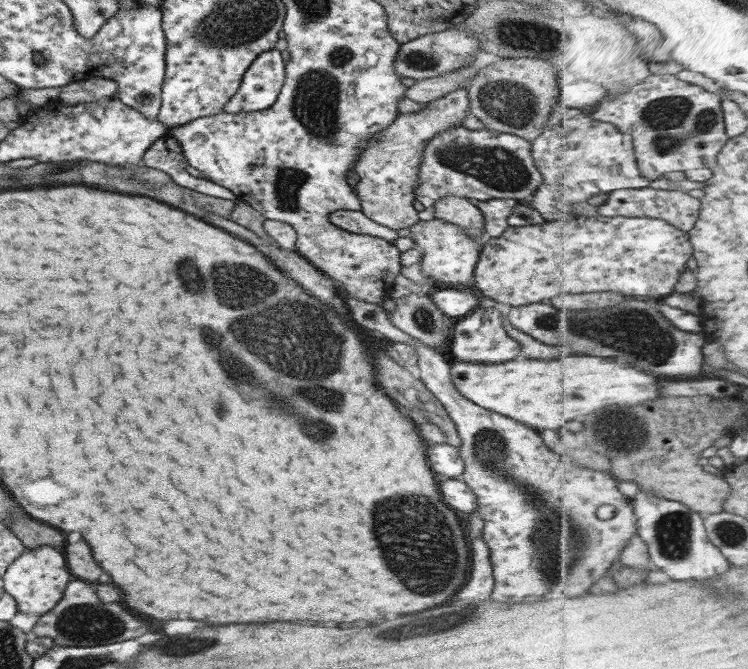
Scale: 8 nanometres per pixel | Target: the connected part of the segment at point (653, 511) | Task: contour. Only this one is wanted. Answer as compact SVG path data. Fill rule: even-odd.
M641 490L635 497L639 518L639 534L648 543L653 562L664 568L674 580L710 580L726 574L732 564L711 541L706 519L686 503L664 498L650 490Z

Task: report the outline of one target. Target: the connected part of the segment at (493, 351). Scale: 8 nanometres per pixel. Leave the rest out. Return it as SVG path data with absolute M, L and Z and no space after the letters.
M496 307L475 308L471 313L466 314L463 320L456 323L453 330L454 336L448 348L452 348L452 354L458 360L466 362L506 362L521 357L521 346L517 340L506 336L506 329L503 326L503 316Z

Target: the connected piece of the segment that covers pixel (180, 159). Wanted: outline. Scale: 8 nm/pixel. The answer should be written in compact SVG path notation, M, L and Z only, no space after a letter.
M165 135L156 139L152 143L152 146L144 153L142 160L144 160L142 162L144 166L166 172L183 189L189 189L196 193L223 198L229 201L236 202L238 200L238 197L234 193L215 184L215 182L188 174L185 170L188 166L188 161L183 156L181 144L171 136Z

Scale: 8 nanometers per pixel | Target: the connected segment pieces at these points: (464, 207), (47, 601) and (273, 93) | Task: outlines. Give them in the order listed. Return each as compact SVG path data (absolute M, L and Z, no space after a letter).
M445 196L434 203L432 210L434 219L454 224L468 236L486 237L484 217L475 201L459 196Z
M42 546L42 548L30 549L28 553L22 553L16 558L6 569L2 582L4 582L2 588L17 602L19 612L42 616L60 602L70 582L70 574L64 556L50 546Z
M277 49L260 53L244 73L236 94L223 106L224 113L251 113L269 109L285 81L286 56Z

